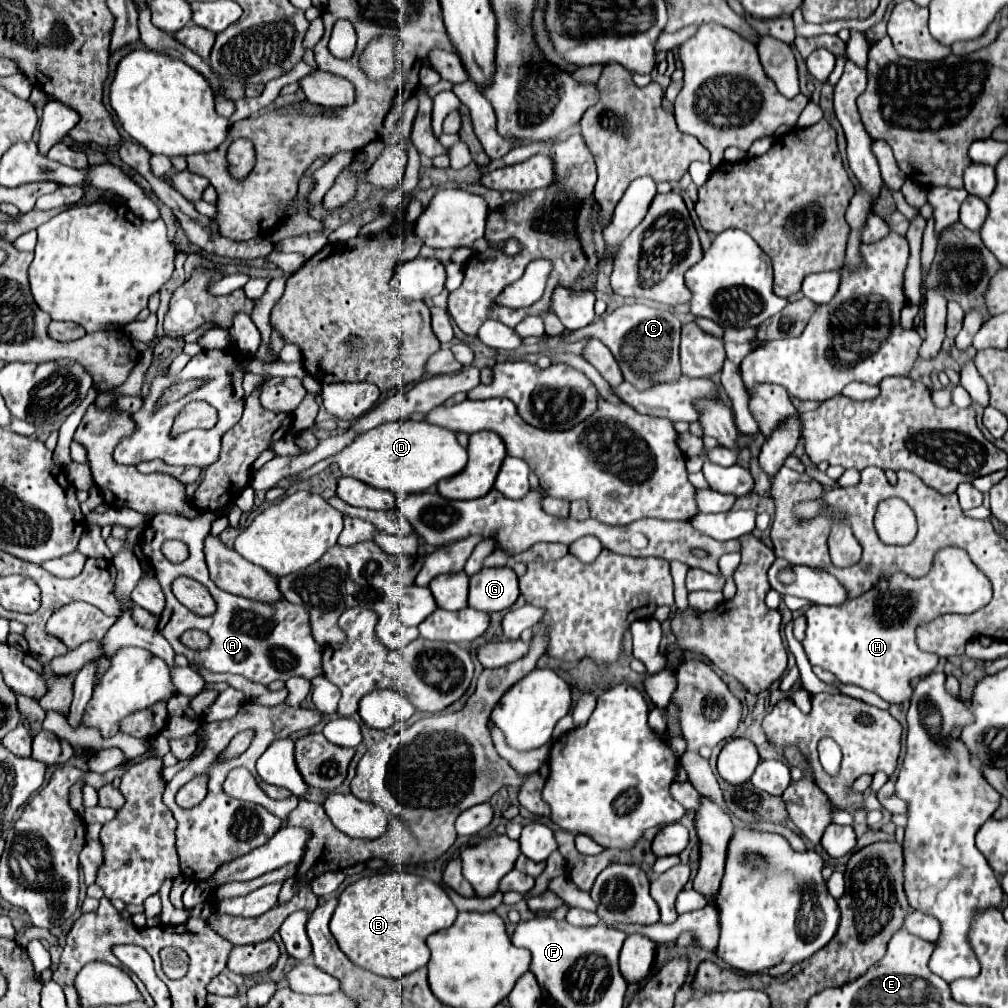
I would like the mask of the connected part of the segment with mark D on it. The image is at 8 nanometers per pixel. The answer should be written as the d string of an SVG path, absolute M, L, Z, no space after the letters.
M414 420L386 422L360 434L348 448L344 448L336 456L322 460L291 478L298 483L336 463L344 476L358 478L374 488L390 490L398 496L404 496L424 492L430 486L438 484L442 478L456 476L458 472L464 470L466 460L468 460L466 448L462 448L456 440L456 434L446 428Z

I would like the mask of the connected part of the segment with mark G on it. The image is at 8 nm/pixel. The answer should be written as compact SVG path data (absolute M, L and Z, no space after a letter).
M482 568L470 578L468 606L490 614L510 608L518 594L518 576L512 568Z

